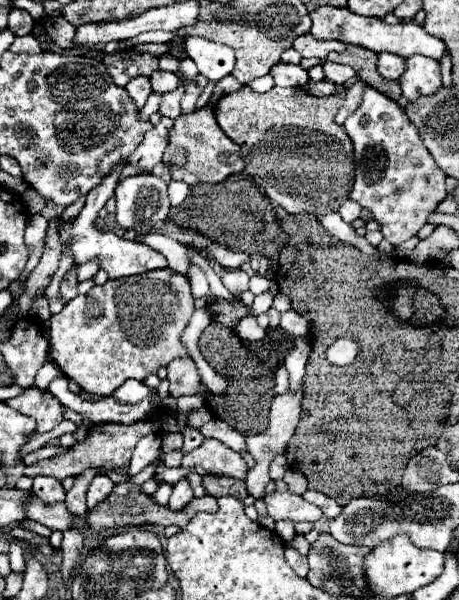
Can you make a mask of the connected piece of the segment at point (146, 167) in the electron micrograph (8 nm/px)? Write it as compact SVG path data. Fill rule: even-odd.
M163 117L155 127L153 131L149 131L145 135L145 139L141 141L141 145L137 147L137 151L133 151L133 155L129 157L129 163L135 165L137 169L141 169L143 175L151 173L153 167L157 163L161 163L161 157L163 157L163 151L167 147L167 133L169 129L173 127L173 121Z

